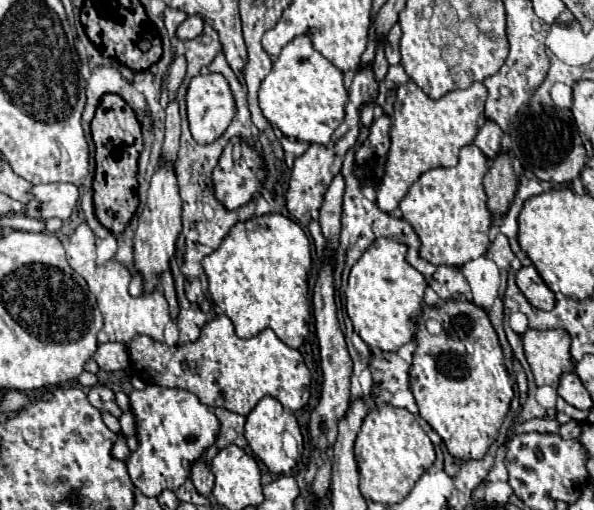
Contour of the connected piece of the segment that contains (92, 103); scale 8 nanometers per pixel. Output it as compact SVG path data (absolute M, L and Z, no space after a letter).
M95 66L91 68L91 78L87 84L87 108L82 114L83 125L91 122L101 96L109 92L119 94L139 118L145 116L145 96L137 92L135 86L129 84L115 66Z

